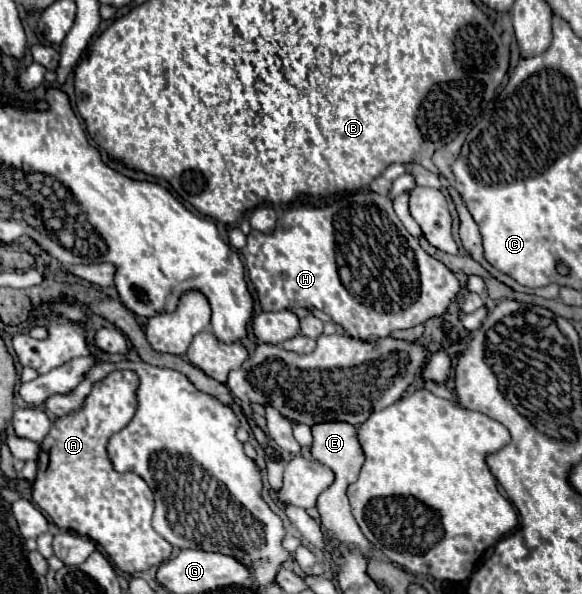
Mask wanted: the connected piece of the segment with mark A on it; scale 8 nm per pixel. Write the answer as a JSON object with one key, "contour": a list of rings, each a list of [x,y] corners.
{"contour":[[[127,369],[113,371],[105,379],[97,381],[91,389],[89,397],[85,399],[83,407],[79,407],[77,411],[73,411],[65,417],[59,417],[53,423],[49,435],[41,443],[41,459],[39,459],[39,467],[37,467],[37,475],[35,475],[35,483],[33,483],[33,501],[37,503],[37,507],[43,513],[47,513],[53,519],[53,523],[59,529],[71,529],[79,535],[87,535],[97,545],[101,545],[103,551],[107,551],[111,561],[121,571],[125,571],[129,575],[133,575],[137,571],[147,571],[153,565],[159,567],[163,561],[167,561],[171,557],[171,551],[173,551],[169,541],[165,541],[151,525],[155,503],[153,503],[153,493],[151,493],[149,485],[139,475],[117,473],[109,465],[109,459],[105,453],[107,439],[113,433],[121,431],[131,421],[131,417],[137,409],[137,401],[135,401],[137,385],[139,385],[137,373],[127,371]]]}

